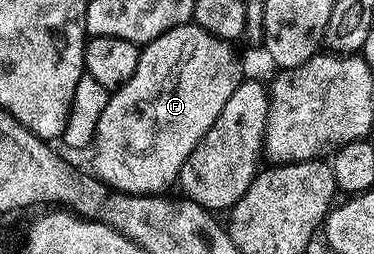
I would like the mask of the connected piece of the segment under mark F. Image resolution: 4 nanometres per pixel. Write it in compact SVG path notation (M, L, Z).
M195 22L166 30L166 34L154 38L149 44L140 48L138 70L134 70L131 78L121 88L115 89L109 95L106 110L102 110L102 118L98 122L98 130L96 131L94 144L95 148L97 147L97 154L100 155L100 172L98 171L98 176L108 185L109 189L117 192L129 192L135 196L150 196L163 193L168 190L164 188L170 187L171 184L175 185L179 181L180 171L186 162L186 158L190 158L194 146L198 146L198 142L202 142L206 130L210 130L210 126L214 126L214 118L218 118L218 114L222 114L222 106L226 106L230 94L240 85L242 73L240 73L239 62L232 57L232 48L233 45L229 41L219 40L216 36L211 36L209 32L198 27Z

